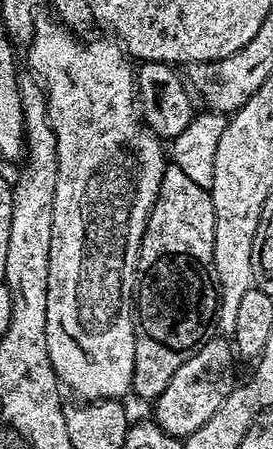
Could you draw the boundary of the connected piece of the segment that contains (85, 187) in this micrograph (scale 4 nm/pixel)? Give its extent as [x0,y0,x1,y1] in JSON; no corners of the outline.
[26,18,169,402]

